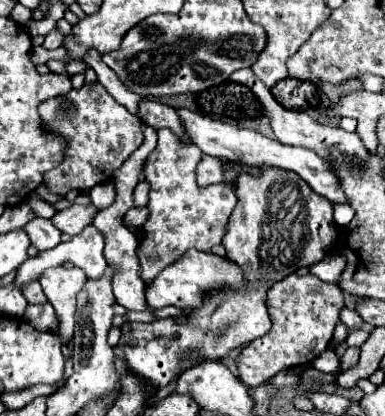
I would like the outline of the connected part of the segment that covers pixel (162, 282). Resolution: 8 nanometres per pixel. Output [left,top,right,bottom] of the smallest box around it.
[145,250,243,310]

